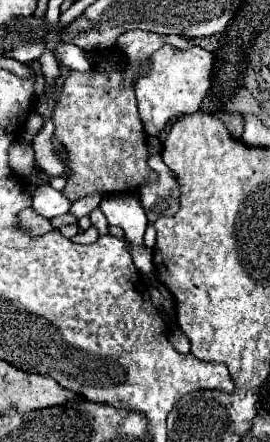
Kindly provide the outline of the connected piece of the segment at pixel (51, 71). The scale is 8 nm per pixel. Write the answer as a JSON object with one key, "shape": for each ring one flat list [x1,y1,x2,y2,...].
{"shape":[[44,51,44,55,40,57,40,63,42,63,42,73,46,77,46,91,48,91,54,83,54,79,60,75,60,69,58,69,58,63,56,63,52,51]]}

